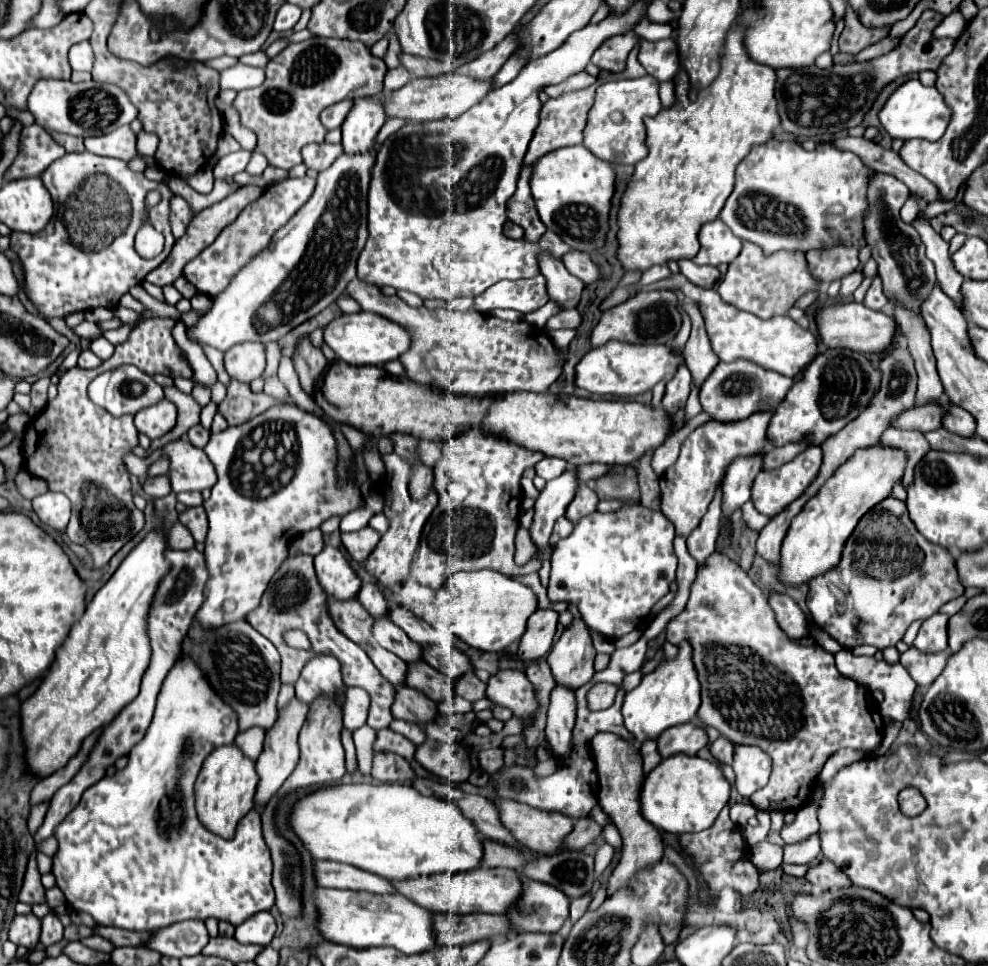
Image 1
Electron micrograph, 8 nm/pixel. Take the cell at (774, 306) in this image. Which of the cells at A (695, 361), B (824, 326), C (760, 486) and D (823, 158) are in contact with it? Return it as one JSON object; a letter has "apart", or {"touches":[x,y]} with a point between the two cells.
{"A":"apart","B":"apart","C":"apart","D":{"touches":[774,251]}}

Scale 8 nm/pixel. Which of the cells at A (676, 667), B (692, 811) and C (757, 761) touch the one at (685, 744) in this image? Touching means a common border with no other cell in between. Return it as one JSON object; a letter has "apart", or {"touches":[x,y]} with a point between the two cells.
{"A":{"touches":[673,726]},"B":{"touches":[680,752]},"C":"apart"}

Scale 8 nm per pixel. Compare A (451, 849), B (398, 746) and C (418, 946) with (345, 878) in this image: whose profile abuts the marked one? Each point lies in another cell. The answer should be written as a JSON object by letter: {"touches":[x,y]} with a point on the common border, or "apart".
{"A":{"touches":[356,867]},"B":"apart","C":{"touches":[358,890]}}

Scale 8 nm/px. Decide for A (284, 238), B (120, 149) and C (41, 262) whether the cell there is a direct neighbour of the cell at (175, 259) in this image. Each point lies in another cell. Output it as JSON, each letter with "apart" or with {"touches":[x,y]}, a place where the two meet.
{"A":"apart","B":"apart","C":{"touches":[163,262]}}

